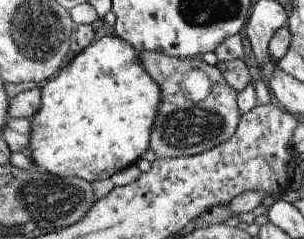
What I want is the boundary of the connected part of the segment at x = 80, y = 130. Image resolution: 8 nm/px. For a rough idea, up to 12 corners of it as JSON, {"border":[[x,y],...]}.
{"border":[[99,34],[47,81],[28,155],[91,184],[150,149],[159,83]]}

